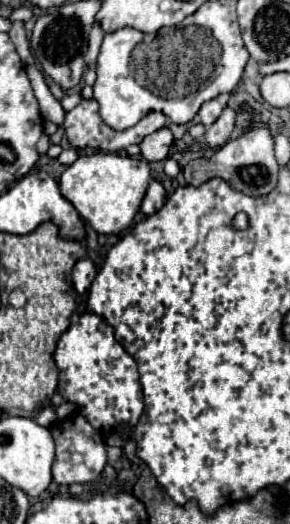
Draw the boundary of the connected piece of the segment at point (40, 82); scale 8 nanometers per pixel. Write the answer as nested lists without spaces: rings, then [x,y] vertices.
[[[28,66],[26,72],[28,72],[28,78],[30,78],[30,82],[32,82],[32,88],[34,88],[34,94],[36,94],[36,98],[38,98],[40,112],[42,112],[44,120],[50,120],[50,122],[54,122],[56,126],[62,126],[66,112],[64,112],[64,108],[60,106],[60,102],[52,96],[52,92],[48,90],[42,72],[38,70],[38,66]]]

